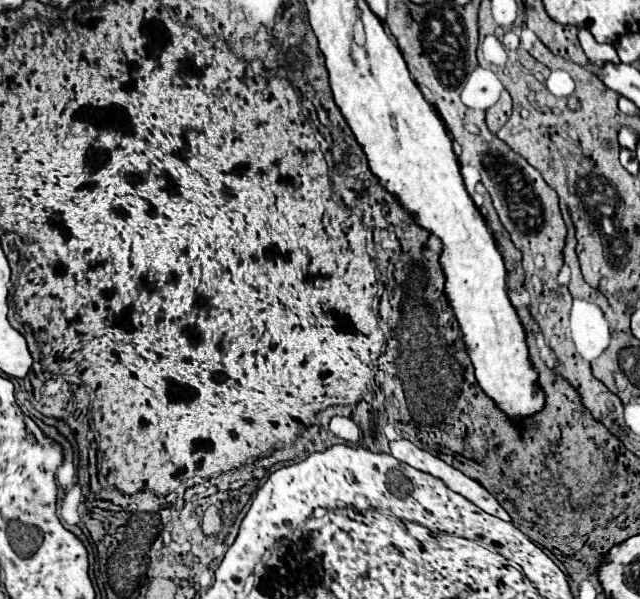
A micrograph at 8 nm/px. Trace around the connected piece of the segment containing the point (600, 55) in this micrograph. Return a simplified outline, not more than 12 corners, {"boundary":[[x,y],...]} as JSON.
{"boundary":[[581,28],[579,44],[595,64],[619,62],[615,46],[597,44]]}

